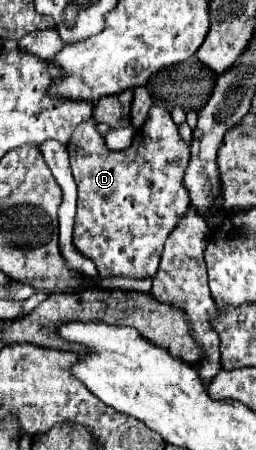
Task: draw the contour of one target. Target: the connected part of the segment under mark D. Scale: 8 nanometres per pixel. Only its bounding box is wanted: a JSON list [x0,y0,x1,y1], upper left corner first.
[67,105,189,279]

